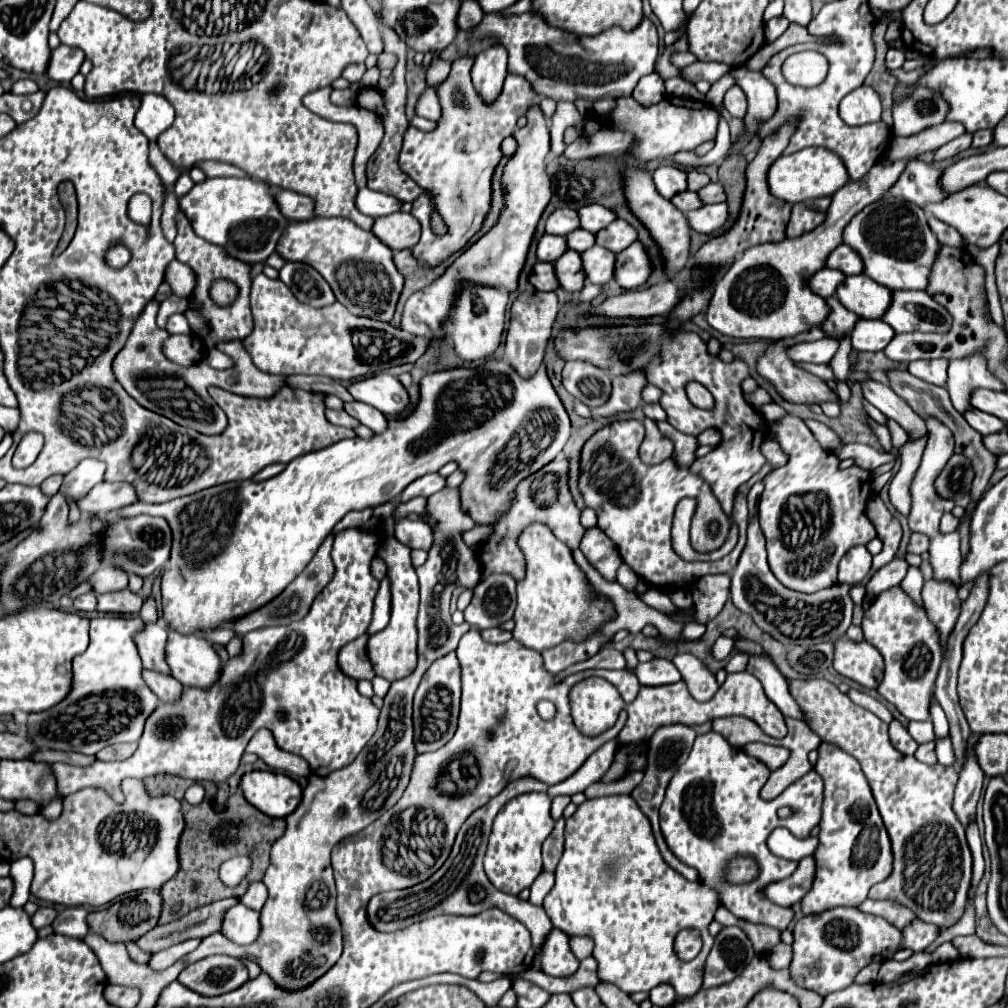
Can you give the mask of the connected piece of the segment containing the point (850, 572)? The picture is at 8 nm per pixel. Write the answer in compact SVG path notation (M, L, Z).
M853 547L839 565L839 583L857 585L871 569L871 553L865 547Z

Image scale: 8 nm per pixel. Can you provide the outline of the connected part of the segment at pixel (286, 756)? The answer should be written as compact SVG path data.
M259 729L247 749L247 753L255 753L261 761L265 761L271 769L277 769L277 771L285 771L285 773L291 773L291 775L299 775L299 777L309 777L311 775L311 769L307 765L305 759L293 755L293 753L285 753L281 751L277 745L275 745L275 739L271 735L269 729Z

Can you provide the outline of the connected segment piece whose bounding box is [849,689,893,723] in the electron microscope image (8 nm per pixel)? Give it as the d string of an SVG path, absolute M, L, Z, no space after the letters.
M851 689L851 691L849 691L849 697L851 697L851 701L853 701L853 703L857 703L857 705L861 705L861 707L869 709L871 713L875 713L881 721L891 723L891 719L893 719L893 717L889 717L889 709L887 709L881 701L877 701L875 697L871 697L871 695L863 693L863 691L857 691L857 689Z

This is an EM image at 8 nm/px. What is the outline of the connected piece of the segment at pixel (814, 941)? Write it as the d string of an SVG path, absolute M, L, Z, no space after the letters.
M837 907L823 915L807 915L807 925L795 925L793 937L793 961L789 965L791 979L799 987L825 997L851 985L855 975L883 951L889 949L889 953L895 953L901 931L881 917L861 913L853 907Z

